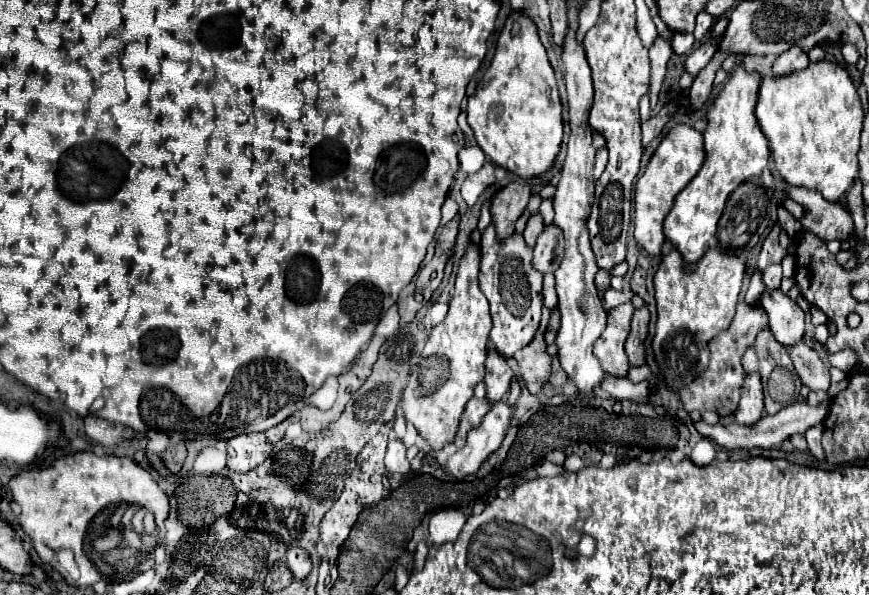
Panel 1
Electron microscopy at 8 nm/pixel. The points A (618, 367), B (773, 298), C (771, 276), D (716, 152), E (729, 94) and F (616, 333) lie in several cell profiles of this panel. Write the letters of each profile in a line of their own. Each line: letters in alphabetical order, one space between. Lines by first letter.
A F
B
C
D E

